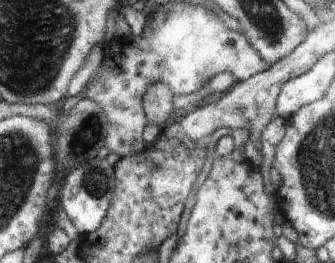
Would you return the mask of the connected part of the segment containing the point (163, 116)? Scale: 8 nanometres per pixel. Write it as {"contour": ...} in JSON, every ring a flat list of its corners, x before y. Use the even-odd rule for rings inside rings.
{"contour":[[155,83,148,88,142,100,142,109,148,124,164,130,167,119,175,112,173,98,170,89,163,83]]}

